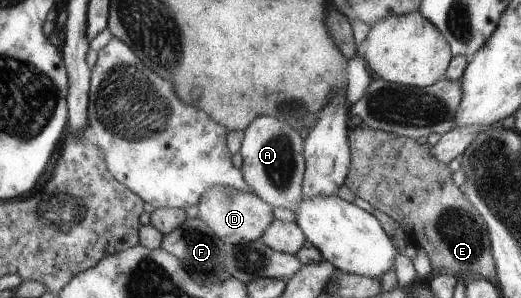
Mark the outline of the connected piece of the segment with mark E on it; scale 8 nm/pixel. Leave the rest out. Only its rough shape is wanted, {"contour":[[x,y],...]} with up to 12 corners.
{"contour":[[363,122],[345,185],[435,272],[498,276],[483,216],[430,144]]}

